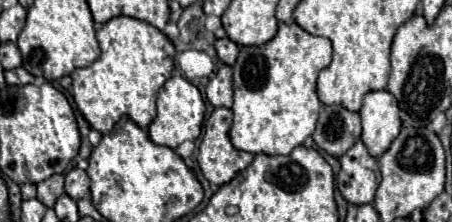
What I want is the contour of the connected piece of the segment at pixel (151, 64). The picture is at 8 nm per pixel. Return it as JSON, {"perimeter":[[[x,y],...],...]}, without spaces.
{"perimeter":[[[118,16],[102,26],[98,32],[98,44],[102,56],[90,66],[78,68],[70,74],[72,96],[78,110],[88,120],[90,128],[100,134],[108,134],[122,116],[132,118],[142,130],[146,130],[156,116],[158,90],[174,70],[176,52],[172,42],[158,28],[142,20]]]}

